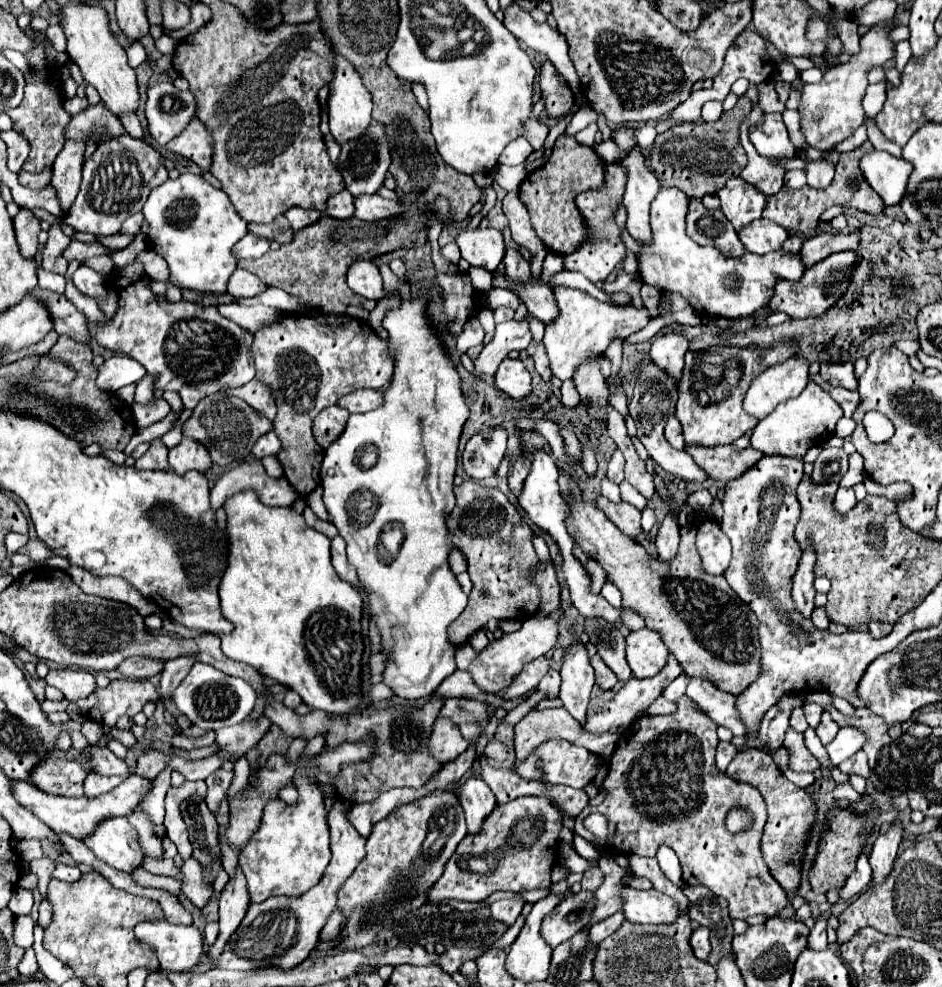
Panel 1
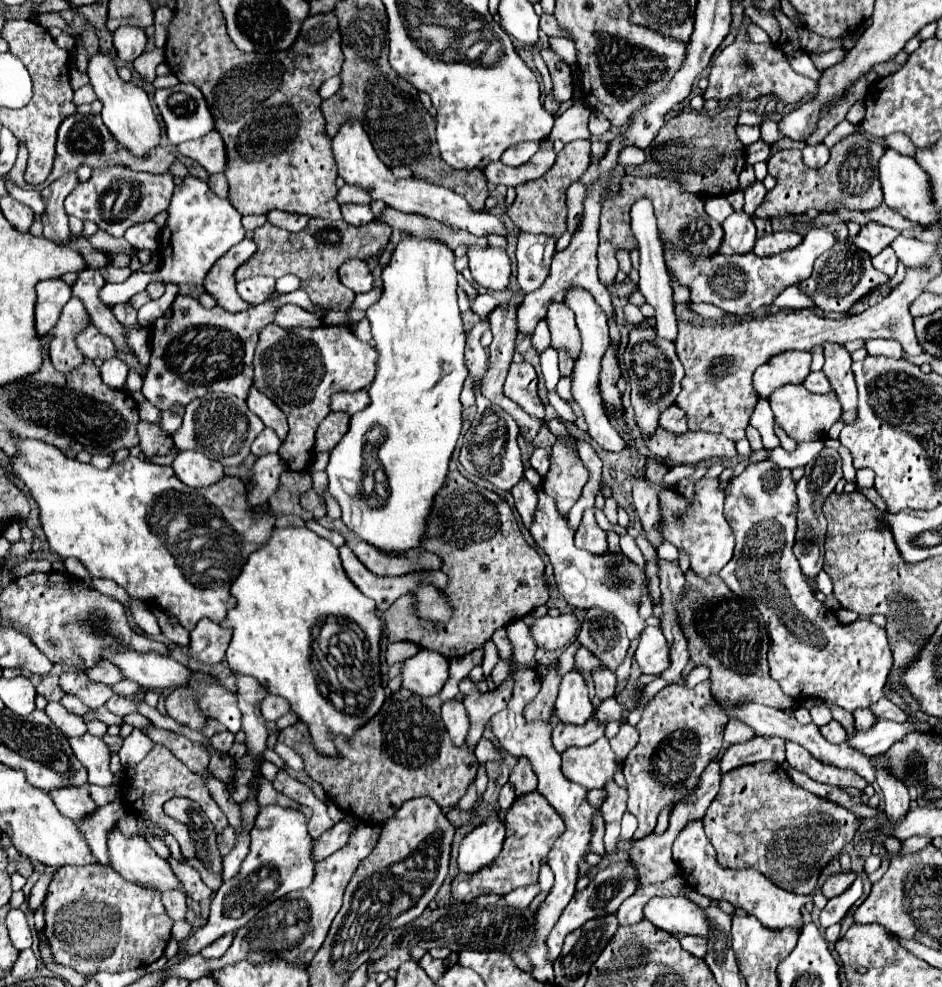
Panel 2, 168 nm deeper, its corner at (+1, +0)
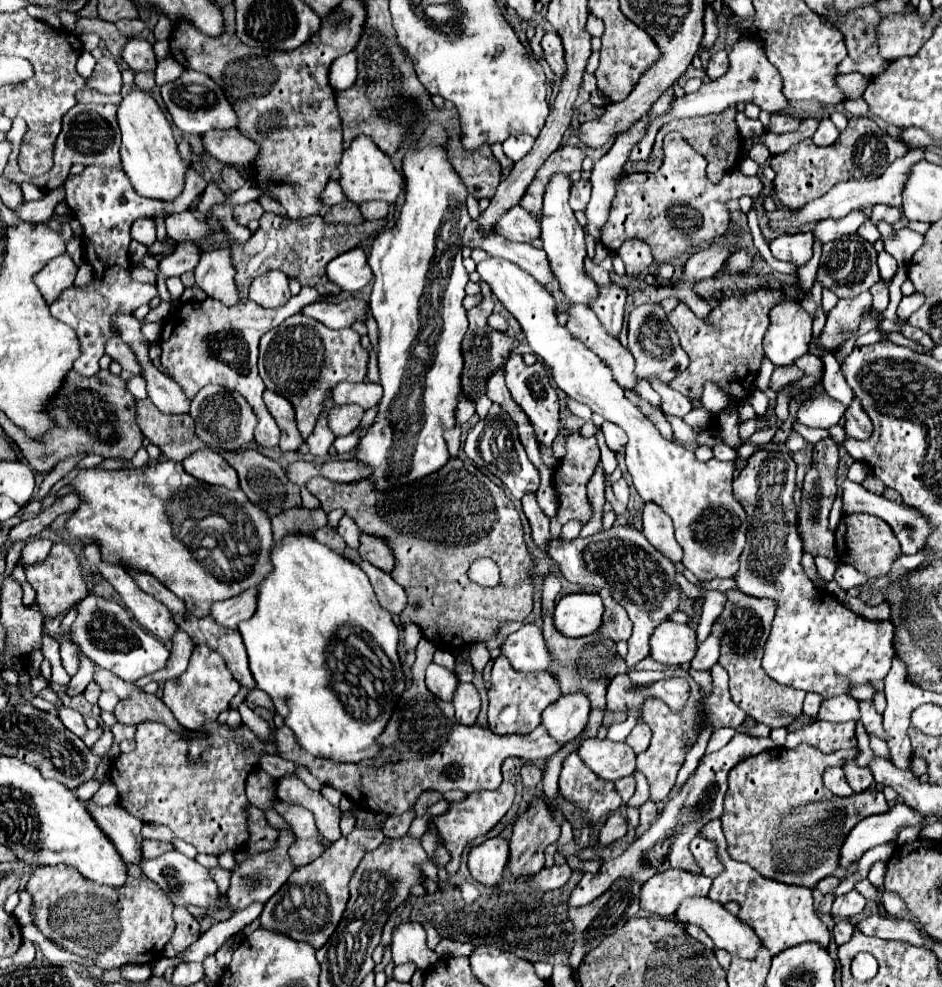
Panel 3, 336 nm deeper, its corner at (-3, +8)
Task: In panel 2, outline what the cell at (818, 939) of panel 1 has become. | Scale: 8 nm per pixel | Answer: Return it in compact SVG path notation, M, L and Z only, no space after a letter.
M856 878L856 882L842 894L842 896L836 896L832 900L828 900L826 908L822 910L820 914L820 924L824 928L832 926L832 924L838 924L842 922L842 918L846 916L846 912L852 908L852 904L862 896L862 880Z

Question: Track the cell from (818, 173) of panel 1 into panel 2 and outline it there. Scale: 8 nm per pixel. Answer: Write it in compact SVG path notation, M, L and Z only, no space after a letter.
M816 144L816 146L806 146L802 150L804 154L804 162L810 168L822 168L828 162L828 148L824 144Z

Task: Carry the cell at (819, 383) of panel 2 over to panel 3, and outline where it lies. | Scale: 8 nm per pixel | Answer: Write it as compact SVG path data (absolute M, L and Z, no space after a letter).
M806 354L802 358L796 360L796 366L806 374L806 376L814 376L814 378L822 378L824 374L824 364L818 356L814 354Z

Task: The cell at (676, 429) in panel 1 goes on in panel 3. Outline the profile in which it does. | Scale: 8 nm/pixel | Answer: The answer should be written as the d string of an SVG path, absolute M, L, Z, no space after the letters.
M652 382L652 388L654 388L654 390L660 394L660 398L662 398L660 408L662 408L664 414L684 418L684 416L692 410L692 402L690 402L684 394L672 390L670 386L664 386L664 384L658 384L658 382Z

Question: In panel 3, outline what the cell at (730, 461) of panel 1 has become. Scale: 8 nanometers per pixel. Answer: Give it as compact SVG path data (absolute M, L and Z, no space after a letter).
M626 390L626 398L628 398L632 404L636 404L636 406L640 408L640 412L642 412L642 414L644 414L644 416L646 416L646 418L660 430L660 434L662 434L666 440L674 440L672 426L670 426L666 414L664 414L660 408L654 408L650 402L638 398L638 394L634 394L632 390Z

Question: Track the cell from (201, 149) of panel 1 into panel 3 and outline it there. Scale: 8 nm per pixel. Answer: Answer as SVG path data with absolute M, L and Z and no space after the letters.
M238 128L210 130L200 138L204 150L222 164L248 164L258 154L258 144L244 138Z

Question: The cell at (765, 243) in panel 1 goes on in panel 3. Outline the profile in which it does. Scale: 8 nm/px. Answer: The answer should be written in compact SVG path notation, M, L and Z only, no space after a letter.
M812 232L780 234L770 242L770 250L774 258L802 266L812 258L812 244L814 244Z

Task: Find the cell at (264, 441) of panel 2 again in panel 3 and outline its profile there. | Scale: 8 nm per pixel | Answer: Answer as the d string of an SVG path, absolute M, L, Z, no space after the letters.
M304 286L296 296L292 296L286 304L278 308L262 308L254 304L252 300L246 300L236 306L224 306L222 302L214 298L206 298L202 302L186 302L170 310L166 316L166 322L162 326L162 338L160 348L162 356L160 362L166 370L166 376L172 378L188 400L196 396L200 388L206 384L220 384L224 388L236 390L248 398L248 402L254 406L254 412L258 416L258 426L254 432L254 440L258 446L276 448L280 440L280 428L270 416L270 412L262 404L262 392L264 384L258 376L256 360L258 360L258 342L262 334L266 334L270 328L276 328L282 320L288 316L300 312L302 306L310 302L328 302L328 304L340 304L342 300L354 298L352 292L340 292L336 296L322 296L312 286Z

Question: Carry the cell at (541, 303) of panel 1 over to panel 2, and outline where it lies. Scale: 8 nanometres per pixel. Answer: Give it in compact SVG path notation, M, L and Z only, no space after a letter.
M552 304L548 308L548 326L552 332L552 346L556 350L566 350L572 360L578 360L582 350L582 340L578 326L574 322L574 312L566 304Z

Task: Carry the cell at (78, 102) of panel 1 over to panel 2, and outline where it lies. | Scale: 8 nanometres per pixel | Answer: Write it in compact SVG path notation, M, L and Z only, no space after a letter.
M86 84L86 86L82 86L82 88L78 88L78 90L74 92L74 104L76 104L76 106L86 104L86 102L94 102L96 98L98 98L98 96L96 96L92 84Z

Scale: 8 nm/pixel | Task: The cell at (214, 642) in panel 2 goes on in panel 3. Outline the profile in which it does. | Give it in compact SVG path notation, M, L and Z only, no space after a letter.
M254 590L234 596L226 602L214 602L210 608L210 616L216 620L216 624L232 630L238 626L238 622L248 620L252 614L254 614Z

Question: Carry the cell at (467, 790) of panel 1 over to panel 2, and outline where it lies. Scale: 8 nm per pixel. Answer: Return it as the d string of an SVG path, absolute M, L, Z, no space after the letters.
M492 814L484 826L472 830L460 844L458 868L464 874L482 870L486 864L498 858L504 840L504 824Z

